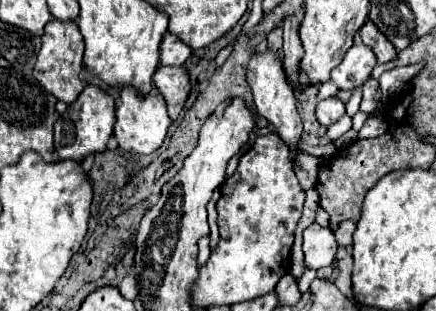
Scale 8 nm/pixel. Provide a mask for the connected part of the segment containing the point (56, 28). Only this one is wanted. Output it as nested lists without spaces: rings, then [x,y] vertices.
[[[50,20],[42,34],[42,48],[38,52],[38,60],[34,66],[34,78],[46,88],[46,92],[54,94],[60,102],[72,104],[80,92],[84,90],[84,82],[80,80],[84,56],[84,38],[74,22],[58,22]]]

